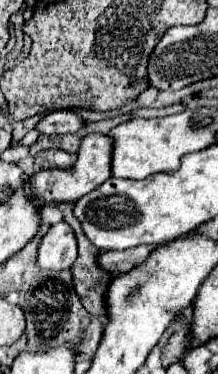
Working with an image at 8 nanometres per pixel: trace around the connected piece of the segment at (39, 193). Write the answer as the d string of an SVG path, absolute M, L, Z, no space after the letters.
M89 134L83 138L79 148L79 158L75 166L71 168L43 168L33 172L27 182L31 186L31 198L37 200L37 210L41 210L41 204L59 204L59 202L77 202L81 196L89 194L97 186L101 186L107 178L111 178L111 138L105 134Z

